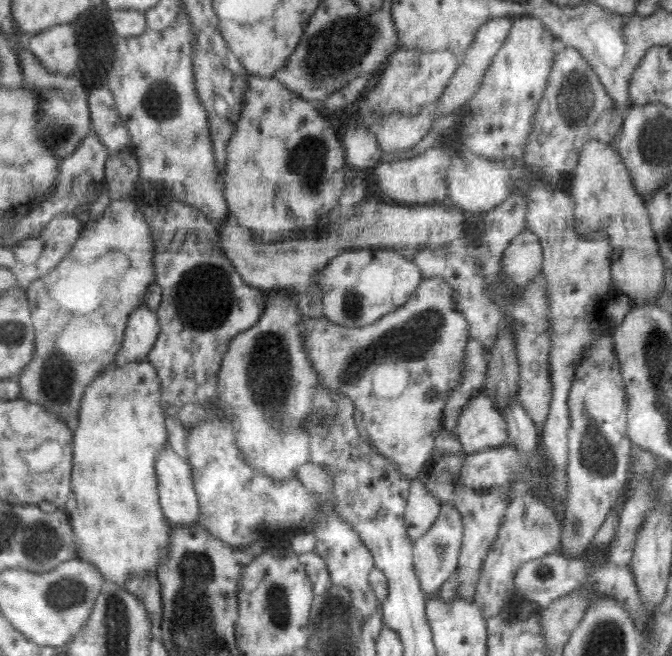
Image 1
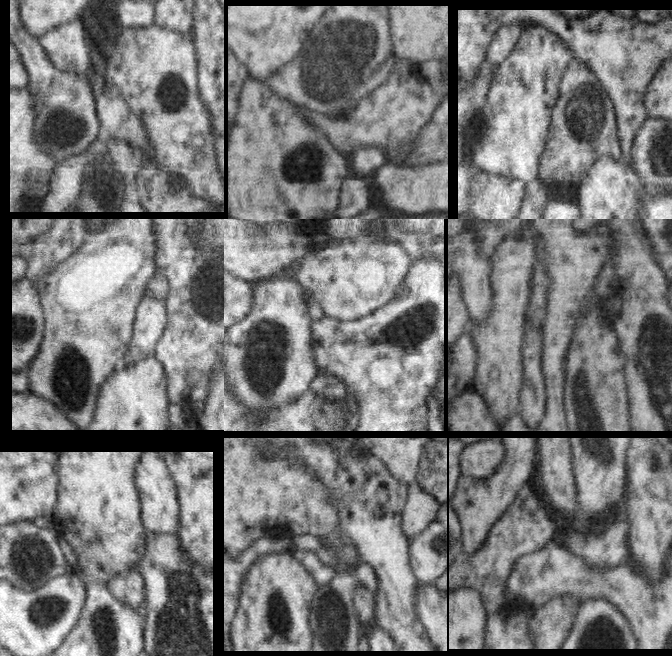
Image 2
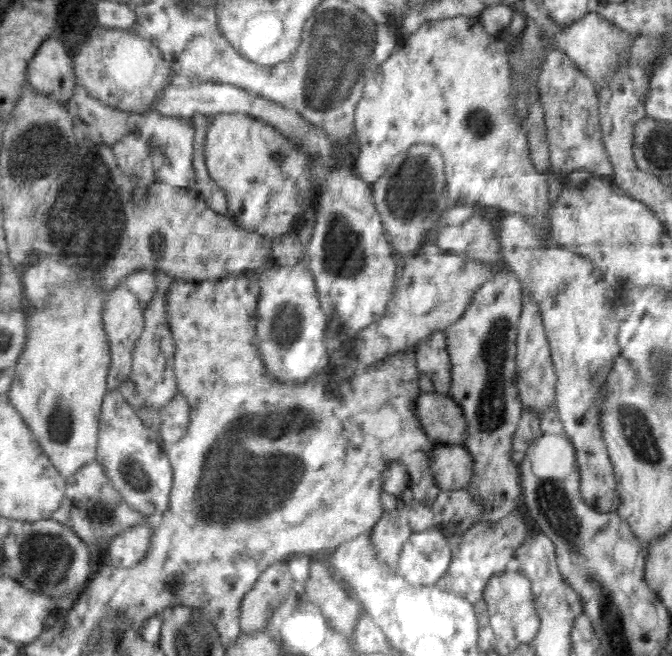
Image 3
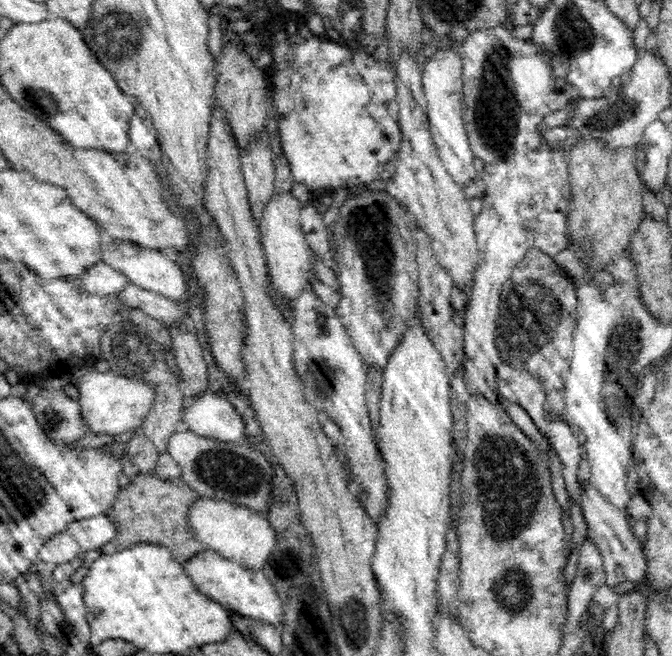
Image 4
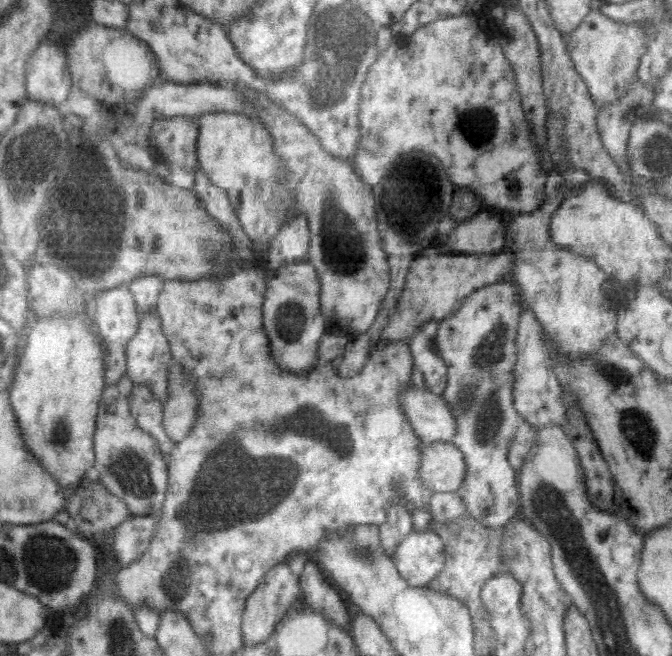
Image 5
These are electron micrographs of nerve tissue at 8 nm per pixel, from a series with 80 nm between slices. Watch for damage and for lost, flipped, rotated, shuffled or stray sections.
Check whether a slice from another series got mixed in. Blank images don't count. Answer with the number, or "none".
4

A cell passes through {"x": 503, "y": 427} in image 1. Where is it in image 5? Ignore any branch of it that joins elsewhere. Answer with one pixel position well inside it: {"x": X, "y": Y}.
{"x": 427, "y": 411}

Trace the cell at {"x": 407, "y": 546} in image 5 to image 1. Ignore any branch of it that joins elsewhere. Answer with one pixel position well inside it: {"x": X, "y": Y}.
{"x": 436, "y": 557}

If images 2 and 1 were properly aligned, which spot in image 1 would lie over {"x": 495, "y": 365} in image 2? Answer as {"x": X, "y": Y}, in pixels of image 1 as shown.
{"x": 496, "y": 371}

